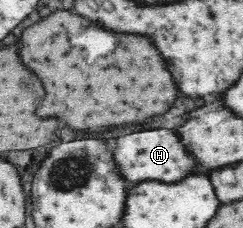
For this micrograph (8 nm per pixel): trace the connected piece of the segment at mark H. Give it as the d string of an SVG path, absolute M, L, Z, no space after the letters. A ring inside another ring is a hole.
M154 129L154 131L138 131L124 137L114 139L114 151L112 159L122 175L124 181L162 181L162 183L178 183L184 179L194 167L192 159L184 153L182 143L178 143L178 137L168 129Z

